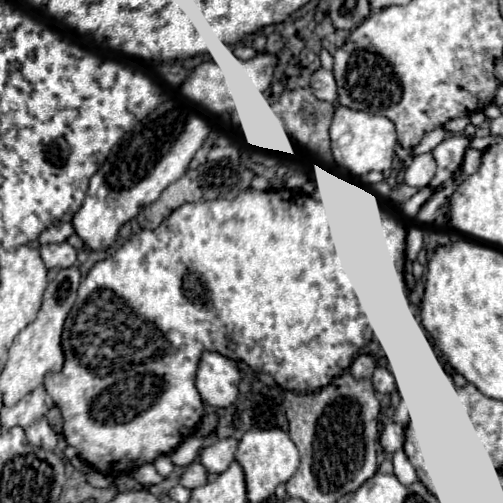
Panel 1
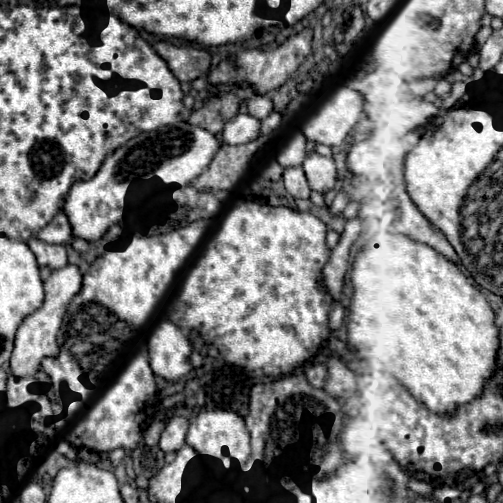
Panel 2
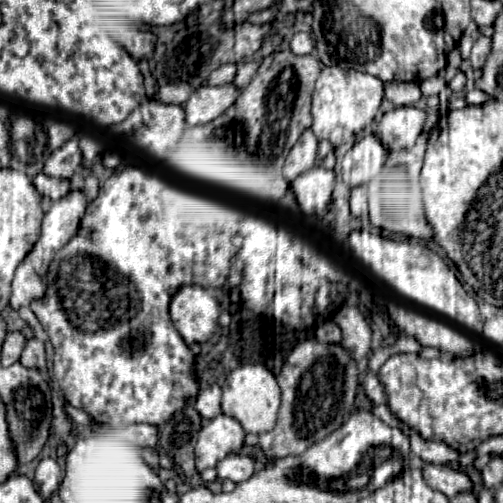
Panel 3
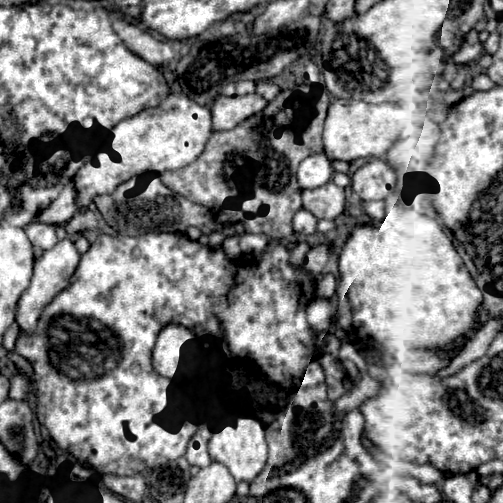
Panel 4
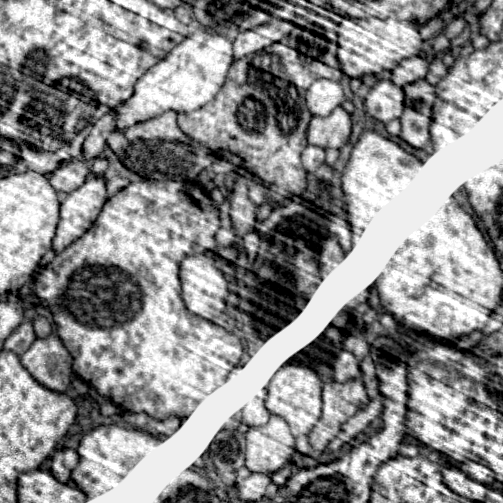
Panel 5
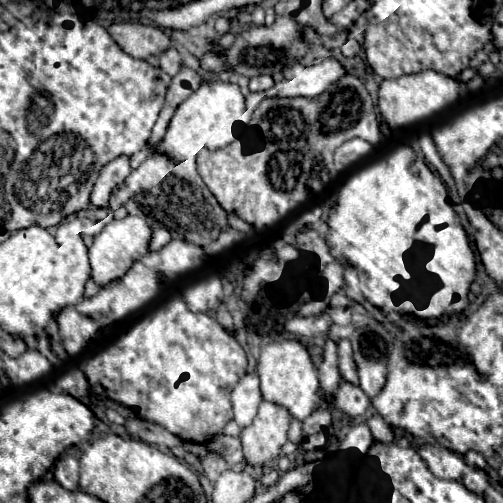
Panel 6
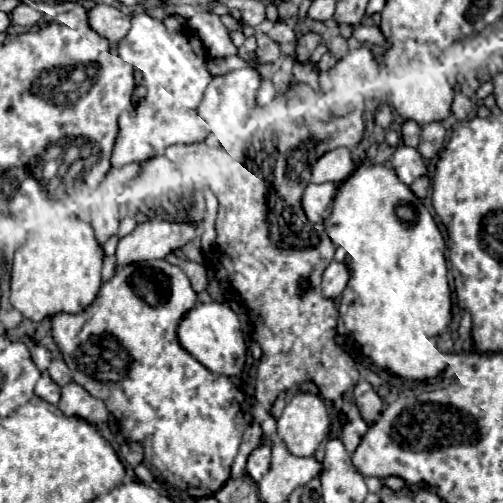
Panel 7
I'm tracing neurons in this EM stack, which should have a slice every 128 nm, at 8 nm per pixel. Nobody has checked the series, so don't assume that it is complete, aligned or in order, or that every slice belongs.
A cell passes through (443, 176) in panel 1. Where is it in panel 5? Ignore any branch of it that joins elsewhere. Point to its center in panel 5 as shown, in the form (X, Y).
(405, 73)

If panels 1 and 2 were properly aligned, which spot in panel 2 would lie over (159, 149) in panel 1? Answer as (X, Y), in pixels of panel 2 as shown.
(154, 163)

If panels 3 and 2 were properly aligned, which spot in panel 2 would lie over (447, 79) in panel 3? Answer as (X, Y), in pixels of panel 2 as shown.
(451, 72)

